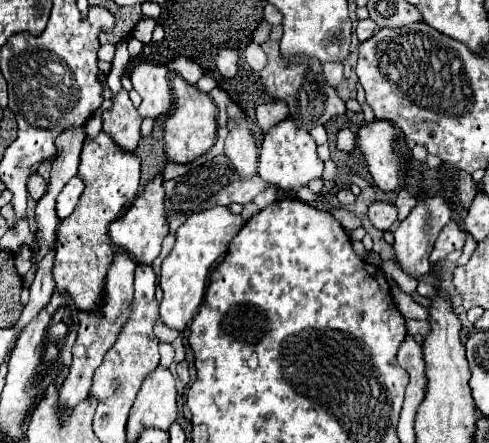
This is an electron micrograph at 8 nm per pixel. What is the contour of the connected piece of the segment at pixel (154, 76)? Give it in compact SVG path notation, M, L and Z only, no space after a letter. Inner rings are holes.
M139 63L129 71L129 79L133 83L133 89L143 97L139 105L141 117L161 117L169 113L169 107L173 103L173 93L167 79L167 67L165 65L153 65L153 63Z

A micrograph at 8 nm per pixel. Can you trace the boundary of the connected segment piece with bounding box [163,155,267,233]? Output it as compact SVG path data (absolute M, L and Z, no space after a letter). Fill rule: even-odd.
M217 155L211 161L203 163L201 167L185 173L183 177L171 179L163 183L165 187L165 211L167 211L167 221L171 231L175 233L189 215L197 213L197 211L205 211L209 207L215 205L231 205L231 203L249 203L253 201L255 195L259 195L261 191L265 191L267 183L263 183L259 177L253 179L245 179L239 173L235 173L235 169L229 165L229 159L225 155Z

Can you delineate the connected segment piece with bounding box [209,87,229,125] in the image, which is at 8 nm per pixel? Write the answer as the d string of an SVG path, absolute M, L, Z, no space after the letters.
M215 87L215 89L213 89L209 95L211 95L211 97L213 97L213 101L219 105L219 125L225 125L225 123L227 123L225 107L227 107L227 103L229 103L229 97L227 97L227 93L225 93L223 89Z

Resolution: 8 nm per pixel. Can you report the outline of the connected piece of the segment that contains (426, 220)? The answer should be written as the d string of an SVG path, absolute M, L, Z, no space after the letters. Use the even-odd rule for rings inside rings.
M425 197L421 203L415 205L415 209L411 211L411 215L401 221L401 225L397 227L395 235L395 257L399 267L413 279L419 279L421 275L427 275L431 271L431 263L429 263L429 253L433 249L433 243L439 235L439 231L443 229L443 225L449 221L451 217L451 209L447 205L447 201L443 197Z

